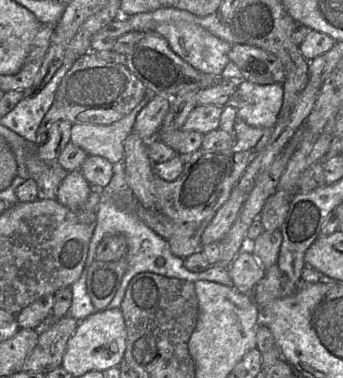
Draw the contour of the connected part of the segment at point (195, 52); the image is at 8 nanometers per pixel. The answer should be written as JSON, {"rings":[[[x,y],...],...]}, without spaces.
{"rings":[[[193,22],[159,23],[154,30],[165,38],[170,48],[184,61],[204,73],[221,75],[230,62],[229,51],[232,44],[214,36],[202,26]]]}

